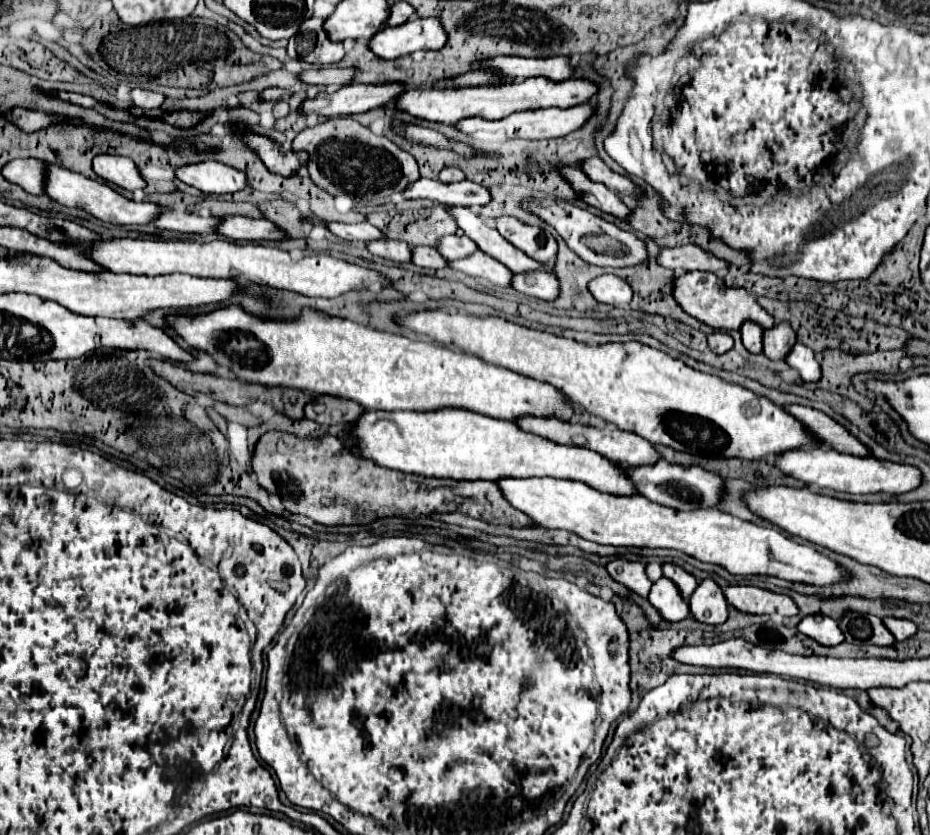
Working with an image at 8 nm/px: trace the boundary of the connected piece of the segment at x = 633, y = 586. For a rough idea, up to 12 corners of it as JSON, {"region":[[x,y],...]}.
{"region":[[615,559],[609,575],[629,591],[647,597],[651,583],[639,561]]}

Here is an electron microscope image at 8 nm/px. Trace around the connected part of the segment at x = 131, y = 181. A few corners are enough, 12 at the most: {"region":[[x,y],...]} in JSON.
{"region":[[97,155],[93,171],[121,189],[143,189],[145,181],[129,157]]}

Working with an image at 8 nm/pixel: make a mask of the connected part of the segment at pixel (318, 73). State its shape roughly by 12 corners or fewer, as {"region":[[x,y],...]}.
{"region":[[309,69],[299,73],[307,85],[349,85],[353,71]]}

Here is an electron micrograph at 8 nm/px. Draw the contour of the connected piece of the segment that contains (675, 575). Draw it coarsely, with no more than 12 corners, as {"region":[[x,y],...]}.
{"region":[[665,563],[663,575],[677,585],[683,599],[697,587],[695,577],[679,565]]}

